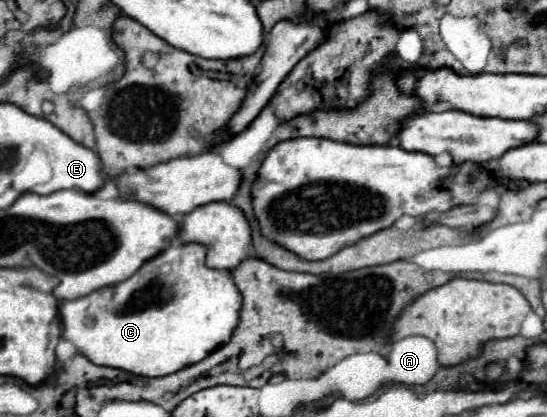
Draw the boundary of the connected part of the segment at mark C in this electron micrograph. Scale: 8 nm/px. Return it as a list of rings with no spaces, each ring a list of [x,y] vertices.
[[[175,240],[125,282],[73,302],[59,302],[61,338],[73,342],[97,366],[157,378],[191,366],[229,342],[239,322],[239,308],[241,294],[229,270],[207,268],[205,246]]]

